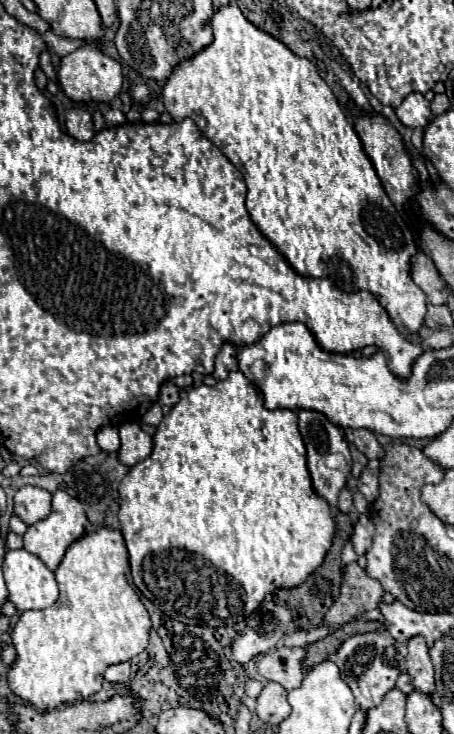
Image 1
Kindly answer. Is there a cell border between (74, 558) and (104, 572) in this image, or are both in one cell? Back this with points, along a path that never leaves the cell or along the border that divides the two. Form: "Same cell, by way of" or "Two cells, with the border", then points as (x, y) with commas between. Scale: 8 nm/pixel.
Same cell, by way of (89, 561)

